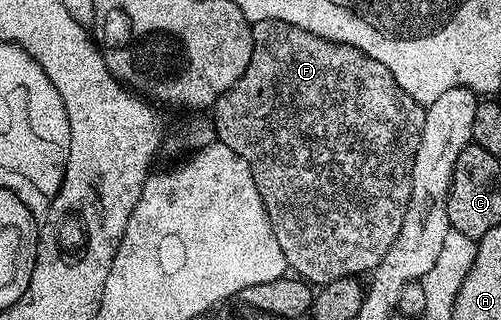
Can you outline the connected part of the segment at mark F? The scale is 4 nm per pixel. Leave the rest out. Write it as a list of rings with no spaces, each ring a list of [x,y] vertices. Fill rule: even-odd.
[[[267,19],[252,24],[250,65],[246,65],[246,73],[242,73],[242,77],[238,77],[232,88],[211,108],[210,119],[214,124],[215,138],[234,149],[234,153],[238,153],[238,157],[242,157],[250,165],[250,173],[254,173],[254,185],[258,185],[258,193],[264,202],[270,225],[274,229],[274,237],[278,237],[278,245],[282,245],[282,253],[289,268],[305,283],[323,285],[330,281],[338,281],[338,277],[360,277],[363,276],[363,271],[375,271],[386,249],[394,245],[394,237],[398,237],[398,229],[402,229],[402,217],[406,217],[406,205],[410,201],[410,181],[414,157],[422,141],[424,113],[425,108],[418,101],[414,101],[410,93],[400,88],[398,81],[394,81],[390,69],[386,69],[382,61],[374,61],[374,57],[345,43],[332,43],[329,39],[318,37],[306,29]]]

